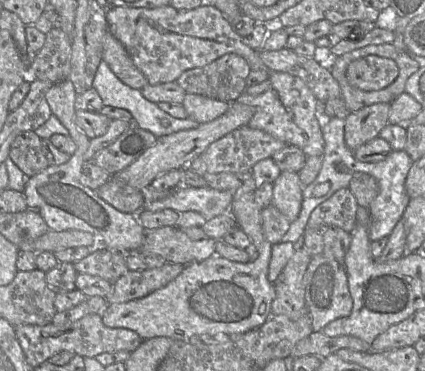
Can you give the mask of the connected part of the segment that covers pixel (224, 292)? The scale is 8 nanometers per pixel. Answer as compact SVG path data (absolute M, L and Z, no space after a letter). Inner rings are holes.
M251 173L242 178L242 184L234 194L231 214L240 227L251 239L259 256L253 262L239 263L220 256L212 256L201 262L184 266L182 272L166 286L155 290L145 297L124 303L108 304L101 312L102 322L109 328L127 328L135 331L146 340L166 336L174 341L202 342L214 335L239 335L260 327L270 316L272 302L275 299L275 286L268 281L268 269L272 254L272 244L268 242L262 229L262 208L255 200L257 189Z

